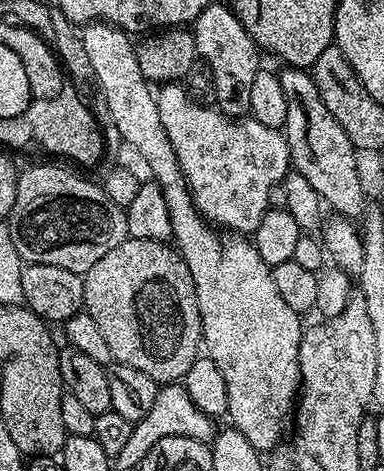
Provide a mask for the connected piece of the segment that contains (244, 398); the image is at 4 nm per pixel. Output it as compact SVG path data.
M90 22L82 29L84 29L84 31L81 31L80 38L84 45L84 51L87 53L87 59L91 62L92 70L95 71L98 89L100 89L101 95L107 103L107 109L111 114L111 119L115 122L115 127L119 130L121 140L126 146L130 145L130 147L149 164L149 169L153 172L150 173L152 180L156 181L163 193L163 199L167 201L167 211L171 215L171 231L173 232L171 238L172 244L175 246L177 252L180 253L182 259L187 263L187 271L191 271L191 279L195 283L195 295L197 296L197 306L199 307L199 315L201 316L201 339L203 349L207 356L213 360L215 367L219 367L219 372L223 375L223 383L227 383L228 420L233 420L230 421L232 428L238 429L242 435L247 438L247 443L251 443L251 447L255 447L259 451L272 451L278 448L279 441L277 441L277 436L280 435L281 428L283 428L288 421L290 424L291 418L295 413L295 406L299 401L299 390L301 389L299 351L301 350L301 334L303 332L303 324L301 325L302 318L295 311L291 311L291 307L287 307L283 295L279 295L279 287L275 287L272 268L267 263L263 263L263 259L259 256L259 251L254 247L252 240L246 239L241 235L225 235L225 238L221 238L220 235L222 236L222 234L201 216L197 206L193 204L193 197L189 194L189 181L187 180L186 170L179 167L179 163L177 162L179 156L178 150L173 150L172 141L174 140L171 138L171 135L163 129L157 100L150 82L145 79L141 67L139 67L139 63L136 59L135 45L130 39L130 36L125 33L124 30L120 30L108 22Z

